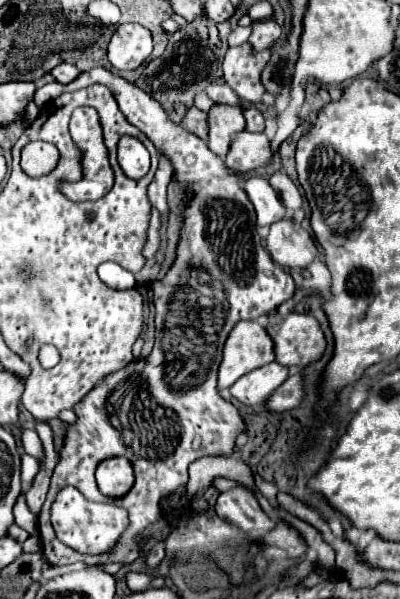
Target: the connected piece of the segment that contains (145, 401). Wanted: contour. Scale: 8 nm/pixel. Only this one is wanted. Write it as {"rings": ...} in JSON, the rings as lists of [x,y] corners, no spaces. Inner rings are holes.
{"rings":[[[94,68],[82,72],[66,86],[50,82],[38,88],[34,102],[42,108],[60,94],[82,90],[94,82],[104,84],[114,94],[126,120],[142,130],[158,152],[166,154],[178,184],[192,198],[182,212],[176,258],[166,276],[154,284],[156,376],[152,348],[146,358],[134,358],[122,370],[108,374],[73,407],[77,420],[68,426],[60,448],[60,462],[54,468],[46,502],[38,514],[44,558],[54,566],[72,562],[118,562],[130,566],[140,556],[134,538],[150,522],[160,518],[160,500],[188,482],[190,462],[200,456],[234,452],[234,442],[238,432],[244,432],[244,422],[238,410],[216,390],[216,372],[222,360],[224,340],[236,322],[270,314],[284,300],[292,298],[296,290],[292,276],[270,258],[268,250],[264,250],[264,242],[254,230],[254,208],[242,190],[240,178],[228,174],[224,160],[214,156],[202,138],[170,122],[152,96],[106,68]],[[110,456],[124,456],[134,468],[136,482],[122,498],[102,496],[94,480],[96,466]],[[68,484],[76,486],[92,502],[118,504],[128,510],[130,526],[110,552],[100,556],[84,556],[78,552],[54,554],[56,548],[52,548],[52,544],[56,542],[58,546],[58,540],[52,540],[48,508],[56,492]]]}

